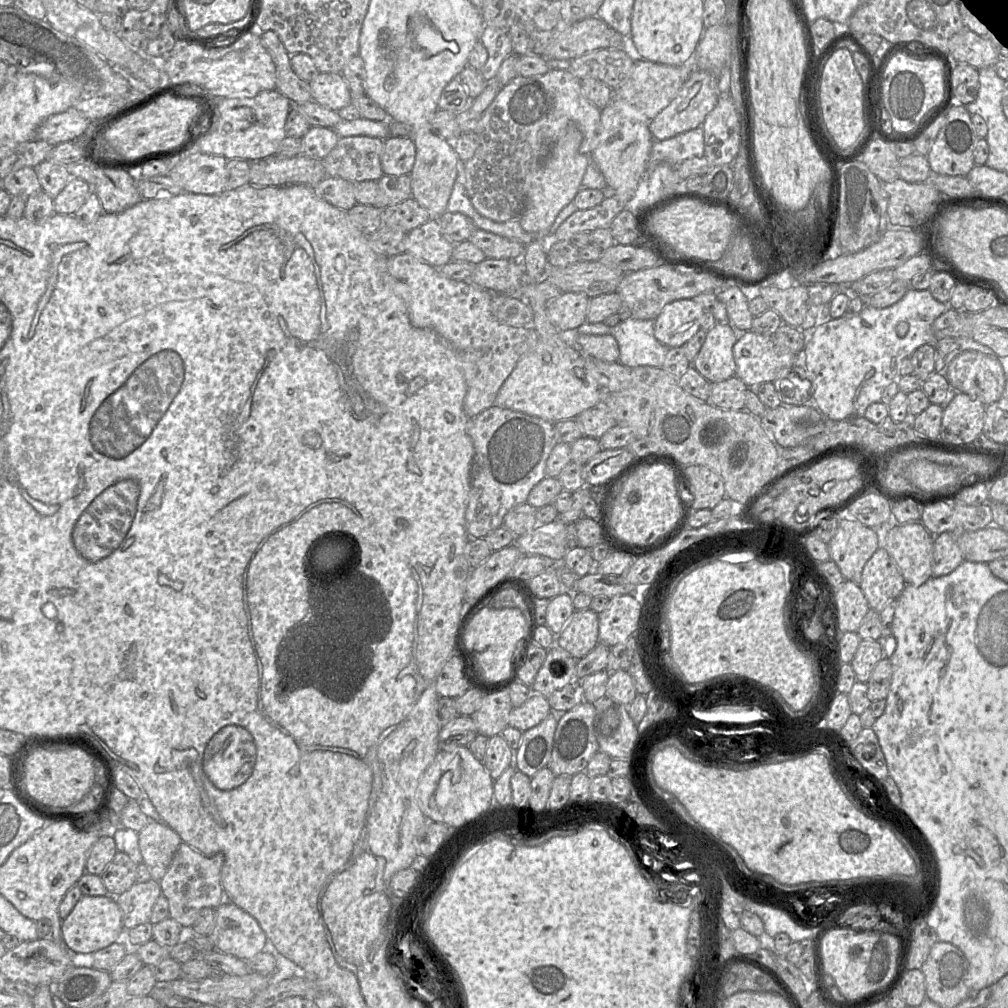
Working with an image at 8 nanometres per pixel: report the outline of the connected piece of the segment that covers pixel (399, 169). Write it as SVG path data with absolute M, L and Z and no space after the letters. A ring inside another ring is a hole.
M390 136L384 140L381 157L383 173L404 175L411 172L416 157L416 146L410 137Z

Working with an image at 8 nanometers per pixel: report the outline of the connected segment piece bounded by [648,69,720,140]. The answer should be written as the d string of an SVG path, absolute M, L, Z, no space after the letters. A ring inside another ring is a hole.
M694 69L674 99L648 122L654 140L665 140L699 127L720 98L717 77L704 70Z

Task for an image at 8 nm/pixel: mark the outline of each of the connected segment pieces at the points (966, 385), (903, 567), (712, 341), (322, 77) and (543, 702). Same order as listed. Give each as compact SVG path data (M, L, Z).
M963 350L949 364L946 378L957 392L990 405L1004 395L1005 378L995 357L977 350Z
M916 521L916 522L907 522L905 524L897 524L895 525L888 533L887 536L884 540L884 547L879 547L879 548L885 548L890 557L894 560L896 563L898 569L900 570L906 585L921 585L925 581L927 581L929 578L932 577L932 557L933 557L933 542L934 542L934 535L932 535L922 524L921 521Z
M716 323L694 359L692 366L710 383L735 376L733 346L737 342L730 323Z
M320 72L309 85L312 100L328 109L338 111L351 103L352 94L342 73Z
M534 692L523 705L511 710L508 726L527 731L543 721L551 711L547 697Z

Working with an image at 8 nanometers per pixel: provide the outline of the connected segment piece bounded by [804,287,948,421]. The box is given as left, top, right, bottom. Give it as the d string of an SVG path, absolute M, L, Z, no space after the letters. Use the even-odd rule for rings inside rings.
M910 287L901 300L889 307L873 308L865 304L856 315L844 315L820 325L804 348L807 377L812 383L811 403L831 421L863 417L871 404L880 402L884 389L897 381L902 360L910 357L920 346L934 344L933 322L947 308L948 304L936 300L928 289ZM902 321L909 324L909 329L904 337L899 337L896 326Z

